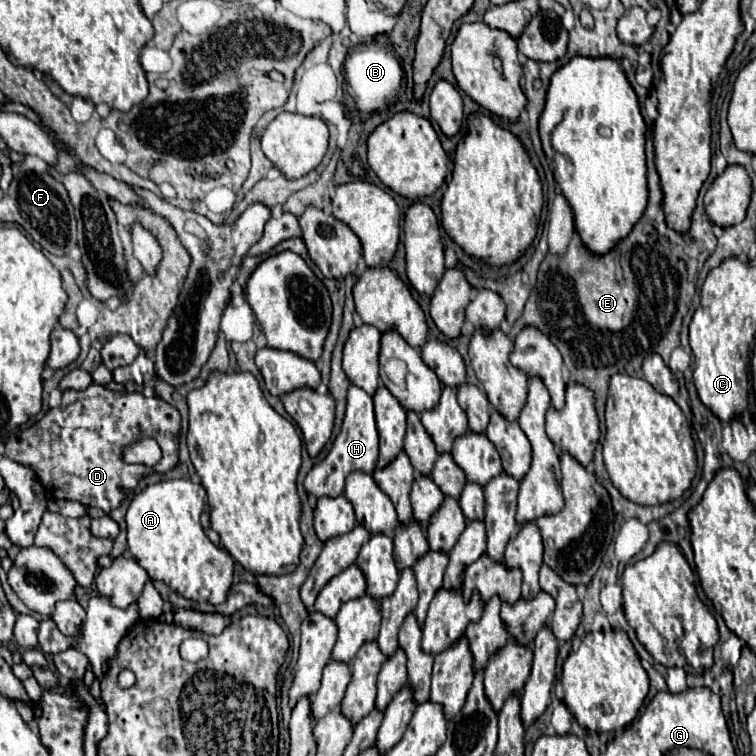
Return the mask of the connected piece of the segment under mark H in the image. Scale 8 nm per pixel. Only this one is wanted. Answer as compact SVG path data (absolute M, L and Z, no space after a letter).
M350 386L342 432L334 440L328 456L308 472L308 476L304 480L304 490L308 494L312 494L314 498L324 498L324 496L336 498L344 492L344 480L348 474L352 474L356 470L370 474L376 468L376 460L378 460L378 430L376 430L376 422L374 422L372 396L366 394L358 386Z

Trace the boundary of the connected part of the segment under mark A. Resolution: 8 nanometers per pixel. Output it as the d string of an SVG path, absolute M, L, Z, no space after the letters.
M186 478L148 484L132 498L124 516L128 550L136 562L146 568L152 580L160 580L184 598L198 602L202 602L200 590L206 588L210 590L208 602L222 604L228 588L232 586L234 560L226 550L214 546L204 534L200 524L204 502L206 490Z

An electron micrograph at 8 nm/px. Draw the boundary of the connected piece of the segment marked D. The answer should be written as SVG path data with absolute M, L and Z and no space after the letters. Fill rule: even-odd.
M90 384L86 390L66 390L62 394L62 400L76 400L68 406L60 406L54 410L48 410L36 424L32 424L26 430L14 432L6 442L6 452L10 460L16 460L18 464L24 464L34 470L40 484L50 494L48 498L64 498L64 500L76 500L84 506L96 506L102 508L106 514L120 506L124 496L132 492L138 482L150 474L150 472L168 472L178 462L178 432L180 432L180 414L176 408L166 404L160 398L146 398L140 392L124 394L124 392L112 392L104 386ZM142 438L154 438L158 446L162 448L162 460L154 468L146 468L142 464L126 464L122 460L122 448L138 442Z

